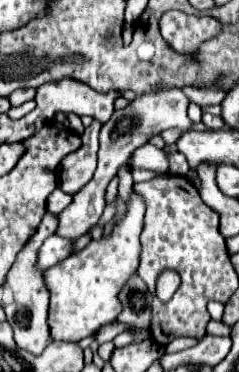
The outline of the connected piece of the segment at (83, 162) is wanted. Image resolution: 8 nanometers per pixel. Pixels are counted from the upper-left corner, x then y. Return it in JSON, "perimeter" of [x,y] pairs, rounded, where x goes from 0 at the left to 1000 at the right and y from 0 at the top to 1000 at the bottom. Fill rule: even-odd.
{"perimeter":[[[397,323],[372,344],[356,344],[356,355],[339,366],[339,398],[264,425],[255,452],[247,452],[247,468],[255,468],[247,505],[272,522],[305,527],[389,478],[389,462],[406,446],[414,349],[423,349],[423,333]]]}

